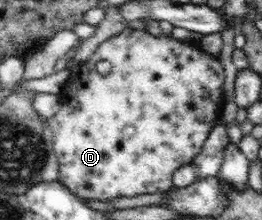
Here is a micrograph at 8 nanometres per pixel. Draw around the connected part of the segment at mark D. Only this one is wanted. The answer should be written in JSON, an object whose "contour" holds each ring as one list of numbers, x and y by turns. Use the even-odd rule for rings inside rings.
{"contour":[[127,26,118,35,95,47,87,59,71,69,59,95,63,109,45,119,59,162,58,181,82,200,108,202,117,197,167,192,175,171,191,164,201,153,223,101,223,83,224,73,213,71,213,57,201,53,195,43,181,43,171,35,155,37,139,27,135,30],[104,59,111,63,111,70,102,75,95,69,95,63]]}

